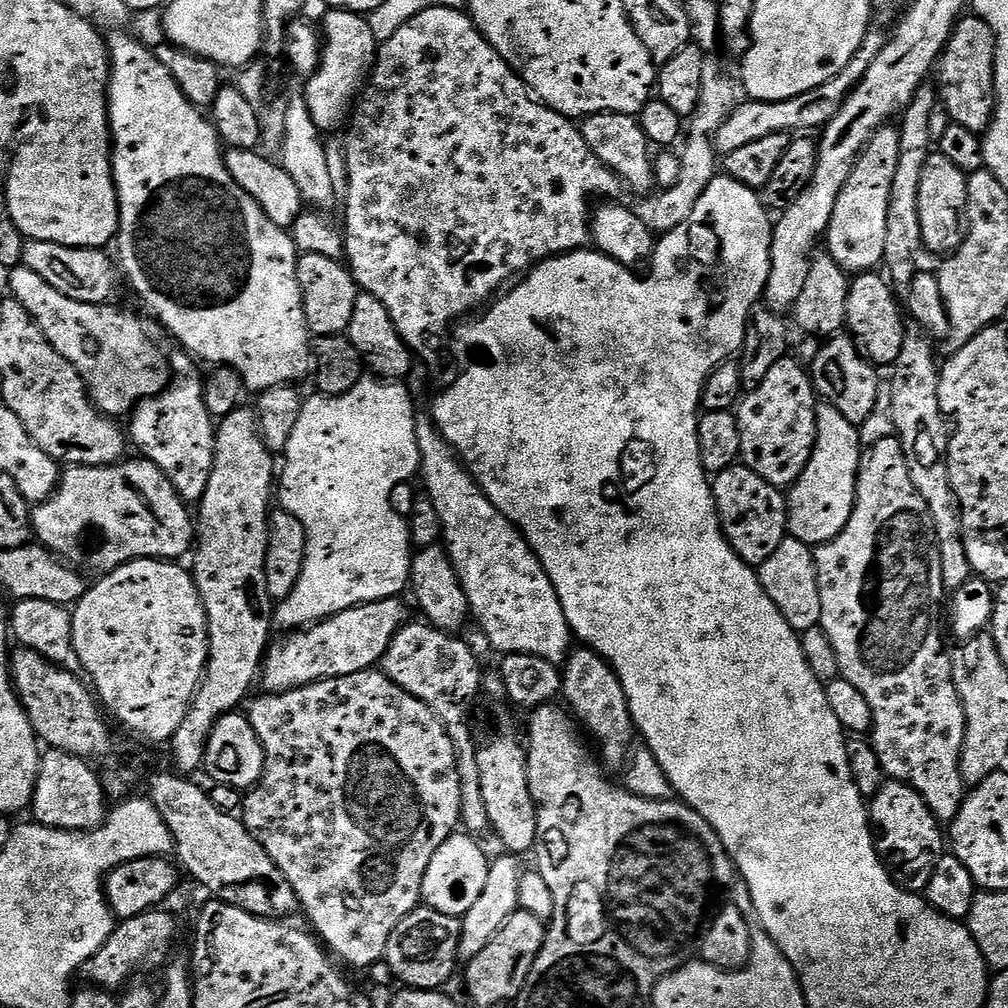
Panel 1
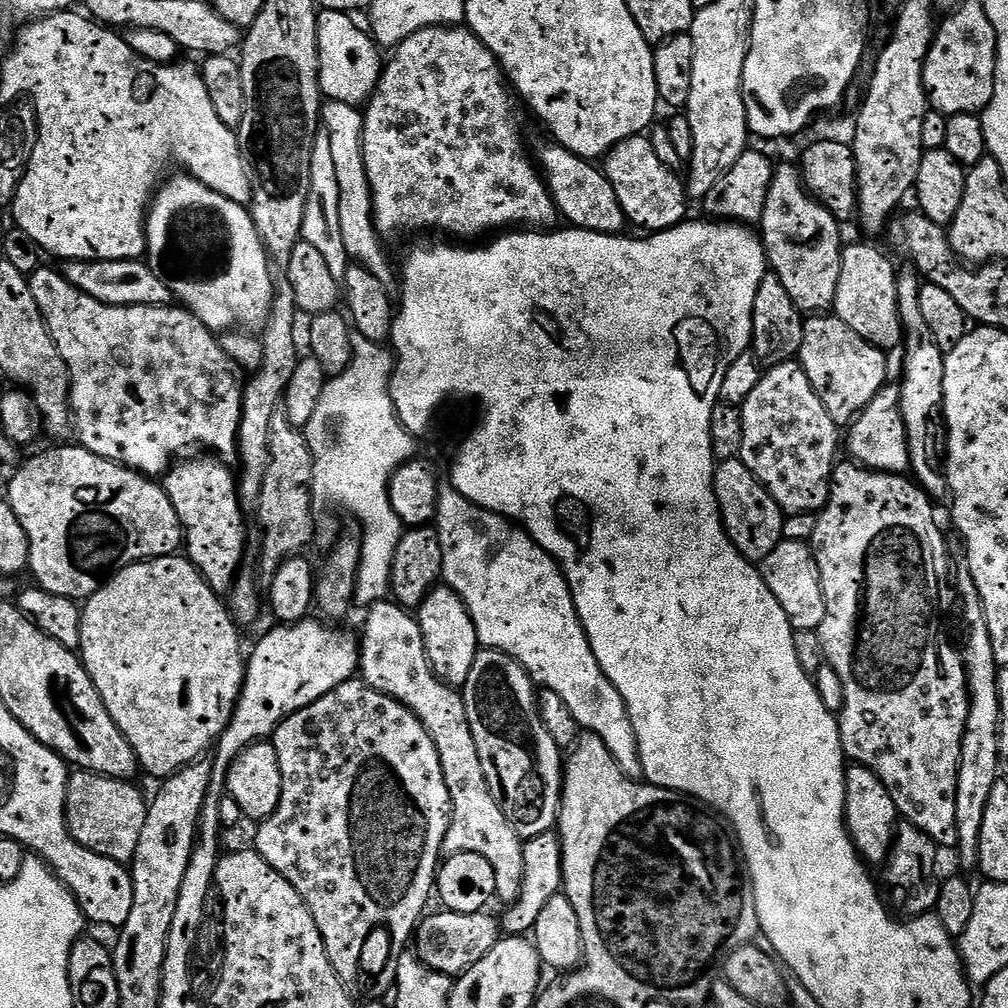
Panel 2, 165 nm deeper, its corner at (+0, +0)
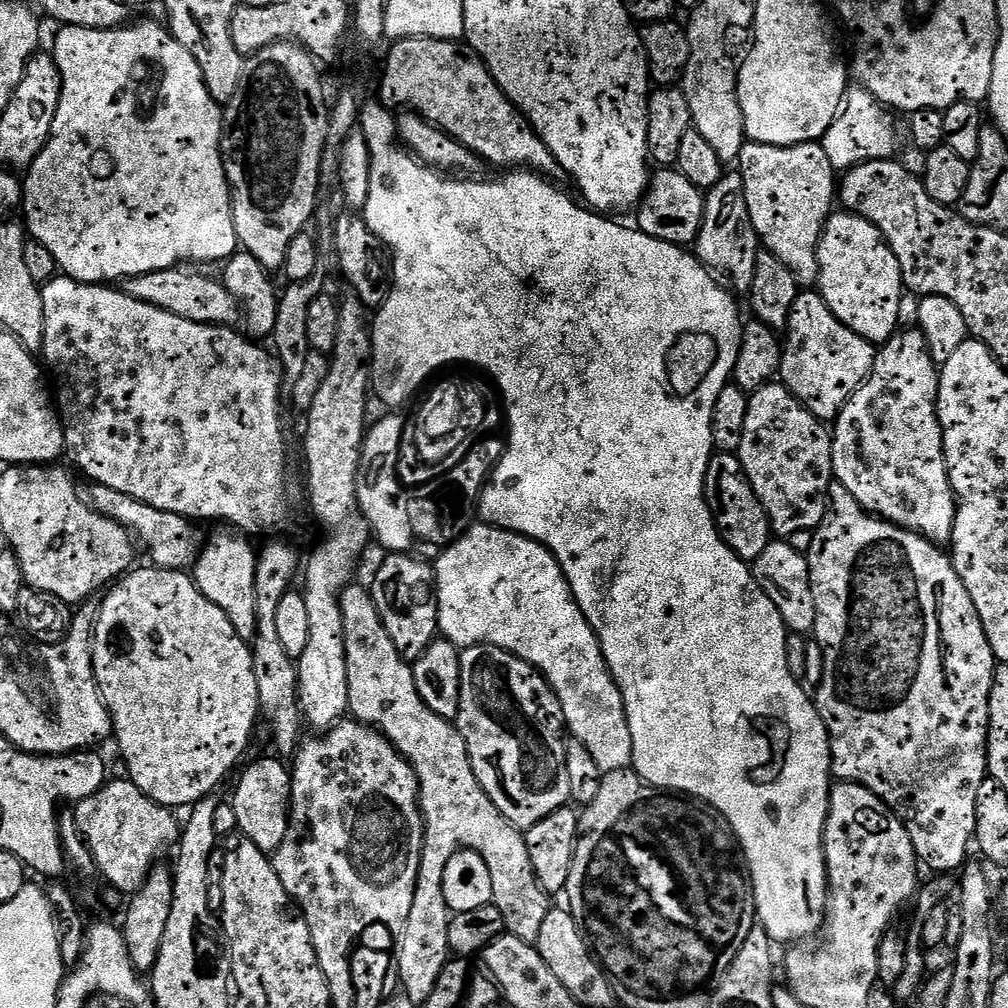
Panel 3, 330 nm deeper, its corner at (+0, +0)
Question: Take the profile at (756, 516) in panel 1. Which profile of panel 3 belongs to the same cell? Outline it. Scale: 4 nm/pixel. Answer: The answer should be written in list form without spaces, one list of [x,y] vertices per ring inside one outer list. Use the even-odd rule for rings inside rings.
[[[730,452],[713,455],[704,479],[704,501],[716,517],[716,526],[721,536],[741,560],[745,562],[756,560],[758,554],[762,554],[762,550],[766,550],[766,546],[773,543],[772,525],[768,522],[768,515],[762,502],[758,502],[758,494],[754,494],[742,470],[739,455]]]

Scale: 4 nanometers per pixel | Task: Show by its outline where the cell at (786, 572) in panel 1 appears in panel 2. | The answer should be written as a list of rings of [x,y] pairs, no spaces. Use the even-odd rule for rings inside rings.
[[[781,540],[759,565],[760,577],[770,586],[770,594],[778,598],[778,606],[786,610],[786,618],[790,618],[793,629],[817,631],[826,618],[826,598],[822,594],[822,582],[818,574],[818,562],[811,547],[803,540]]]

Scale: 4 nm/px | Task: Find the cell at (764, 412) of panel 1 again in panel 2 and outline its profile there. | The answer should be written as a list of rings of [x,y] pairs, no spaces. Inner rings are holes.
[[[795,359],[784,360],[781,364],[771,365],[761,375],[758,386],[750,398],[746,398],[740,408],[742,414],[742,450],[738,459],[762,482],[764,489],[778,502],[788,516],[803,516],[819,513],[828,505],[828,490],[832,482],[832,470],[838,463],[836,447],[841,447],[842,432],[826,414],[822,398],[814,394],[806,370]]]

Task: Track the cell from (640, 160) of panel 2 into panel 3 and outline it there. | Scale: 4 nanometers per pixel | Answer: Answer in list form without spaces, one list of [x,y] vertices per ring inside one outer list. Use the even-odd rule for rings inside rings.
[[[657,167],[651,173],[648,190],[636,212],[637,229],[646,233],[648,237],[658,238],[660,241],[681,246],[693,245],[704,221],[705,204],[706,198],[702,189],[694,186],[690,178],[686,178],[675,167]]]

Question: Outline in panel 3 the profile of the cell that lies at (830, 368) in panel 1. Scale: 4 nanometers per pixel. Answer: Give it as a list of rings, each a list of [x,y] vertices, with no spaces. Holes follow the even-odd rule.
[[[804,290],[797,295],[788,319],[786,335],[788,335],[788,340],[786,336],[780,353],[779,379],[803,402],[806,410],[810,410],[810,414],[814,414],[819,420],[825,422],[835,421],[846,406],[846,402],[850,402],[850,398],[871,376],[878,351],[877,345],[871,340],[854,334],[854,330],[838,322],[830,306],[826,306],[826,302],[816,290]]]

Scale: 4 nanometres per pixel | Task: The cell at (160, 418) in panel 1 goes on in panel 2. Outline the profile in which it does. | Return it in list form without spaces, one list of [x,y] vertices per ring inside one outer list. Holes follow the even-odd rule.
[[[208,454],[197,456],[200,456],[197,460],[184,458],[173,463],[163,477],[162,487],[178,514],[178,522],[184,527],[187,560],[217,594],[228,594],[242,571],[240,563],[244,560],[246,532],[240,510],[242,501],[237,481],[233,473],[232,476],[228,473],[229,465]]]

